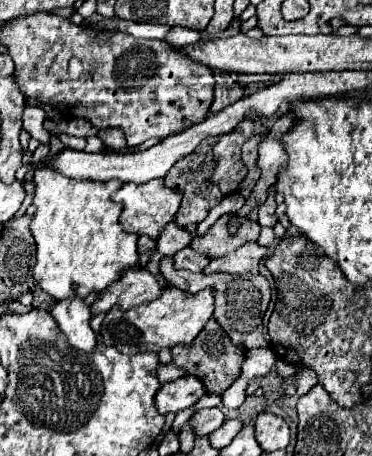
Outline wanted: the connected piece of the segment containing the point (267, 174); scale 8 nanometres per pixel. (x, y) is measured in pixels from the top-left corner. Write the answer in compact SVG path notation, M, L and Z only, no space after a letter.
M286 113L284 117L280 117L274 127L270 129L270 133L260 141L258 145L258 169L260 169L260 179L254 185L254 191L246 197L246 203L242 209L230 213L230 223L228 223L228 233L236 235L236 229L240 227L240 219L248 217L254 209L258 209L268 195L268 189L276 183L276 175L278 169L286 165L286 151L282 147L280 137L292 127L294 123L294 115Z

